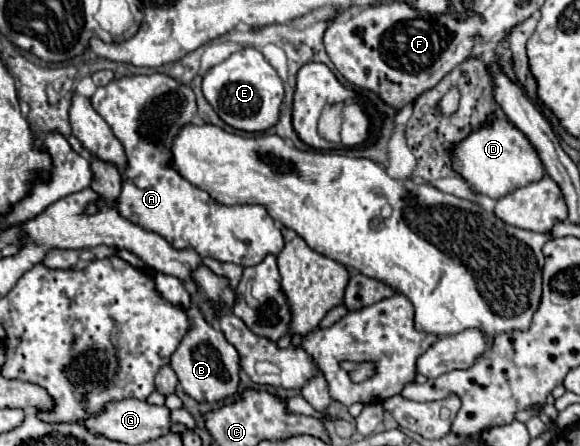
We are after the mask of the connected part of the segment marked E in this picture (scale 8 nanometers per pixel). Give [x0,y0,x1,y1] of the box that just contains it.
[202,48,284,132]

